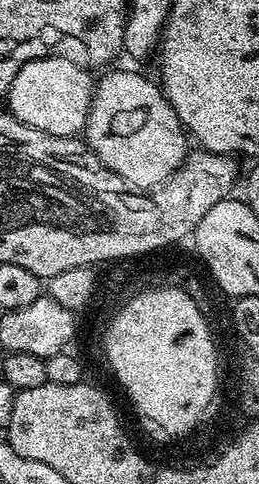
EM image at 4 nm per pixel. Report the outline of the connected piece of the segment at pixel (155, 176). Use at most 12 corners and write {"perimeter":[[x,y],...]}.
{"perimeter":[[106,70],[84,142],[133,189],[185,161],[169,96],[137,71]]}

